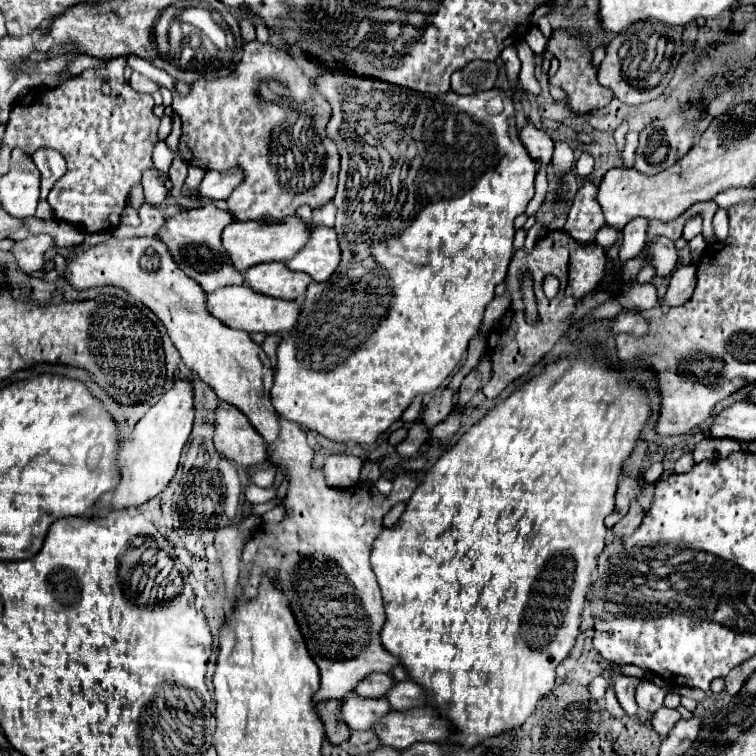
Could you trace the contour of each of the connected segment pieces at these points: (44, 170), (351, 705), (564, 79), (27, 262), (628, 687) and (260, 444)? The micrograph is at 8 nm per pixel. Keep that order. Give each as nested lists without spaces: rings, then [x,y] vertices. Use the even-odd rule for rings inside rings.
[[[40,148],[32,154],[32,160],[36,164],[36,168],[40,170],[42,174],[42,182],[40,182],[40,198],[46,200],[50,188],[54,186],[54,182],[66,172],[66,160],[60,152],[56,150],[50,150],[50,148]]]
[[[350,694],[344,698],[342,716],[344,722],[352,730],[372,730],[376,722],[380,722],[390,712],[390,704],[386,698],[360,698]]]
[[[568,28],[568,30],[554,30],[552,38],[546,44],[548,52],[560,60],[560,68],[556,76],[550,78],[552,86],[558,86],[566,92],[568,108],[574,116],[590,114],[592,110],[604,108],[614,98],[614,92],[610,88],[604,88],[598,82],[598,68],[592,64],[592,50],[590,50],[590,38],[580,28]]]
[[[38,234],[38,236],[28,236],[26,240],[20,240],[14,244],[12,252],[18,260],[18,266],[32,274],[32,272],[38,272],[44,268],[46,264],[46,252],[48,248],[54,246],[54,240],[52,236],[48,234]]]
[[[618,678],[614,682],[614,690],[616,690],[616,698],[620,702],[620,706],[624,708],[624,712],[628,716],[638,716],[638,704],[634,700],[634,688],[636,688],[636,678]]]
[[[220,402],[214,416],[216,450],[240,466],[254,466],[268,458],[266,442],[248,418],[226,402]]]

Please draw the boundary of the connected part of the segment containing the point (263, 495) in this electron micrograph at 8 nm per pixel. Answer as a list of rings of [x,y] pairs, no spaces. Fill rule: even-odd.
[[[249,484],[245,488],[244,493],[247,501],[249,501],[252,504],[259,504],[275,498],[277,490],[278,486],[265,489],[265,488],[260,488],[254,484]]]

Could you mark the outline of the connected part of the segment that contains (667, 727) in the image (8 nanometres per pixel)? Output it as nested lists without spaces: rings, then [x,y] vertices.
[[[660,708],[658,712],[654,712],[652,716],[652,726],[660,736],[668,736],[670,730],[676,726],[676,722],[680,720],[678,710],[670,710],[670,708]]]

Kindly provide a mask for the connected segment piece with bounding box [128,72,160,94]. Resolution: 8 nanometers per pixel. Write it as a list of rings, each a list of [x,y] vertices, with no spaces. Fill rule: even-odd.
[[[132,72],[128,84],[132,84],[132,88],[134,88],[136,92],[148,92],[148,94],[152,94],[152,92],[156,92],[156,90],[160,88],[156,82],[148,80],[148,78],[142,76],[140,72]]]

